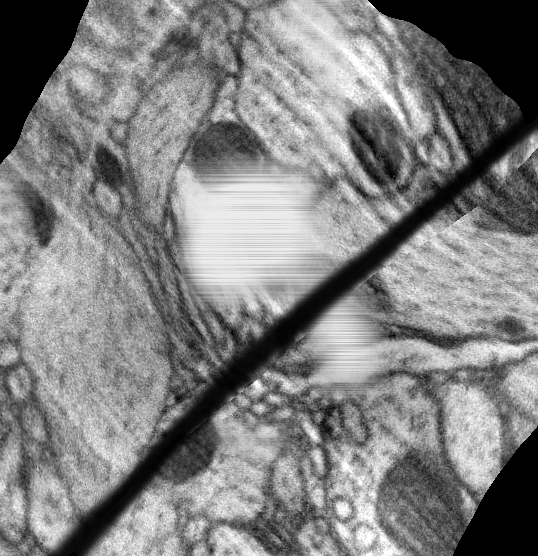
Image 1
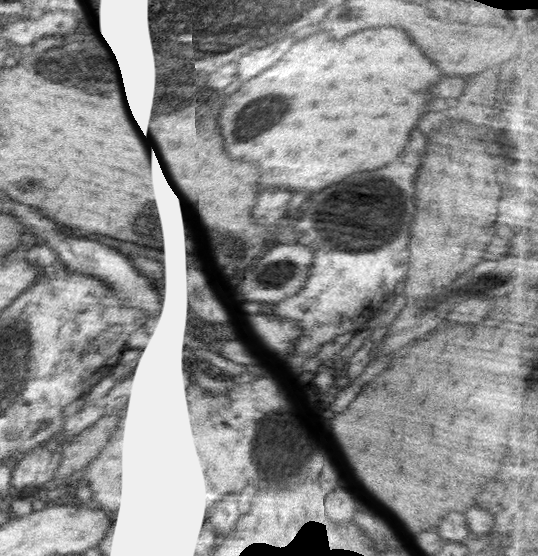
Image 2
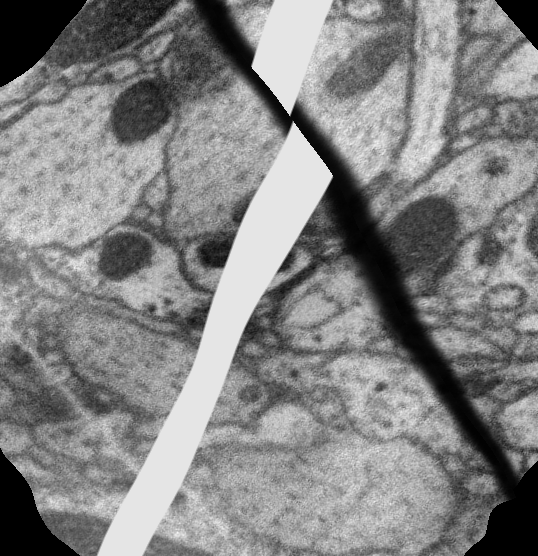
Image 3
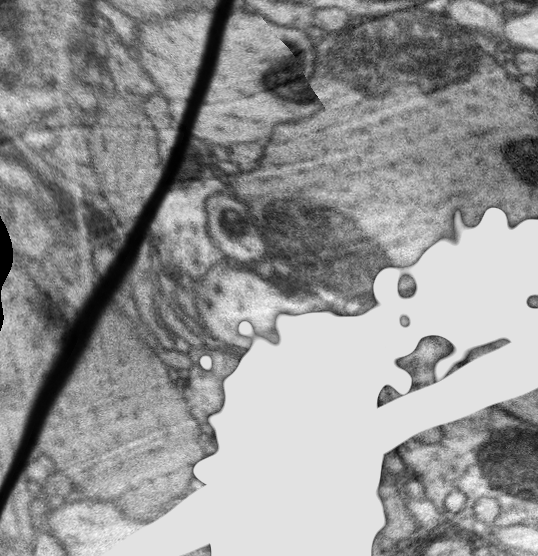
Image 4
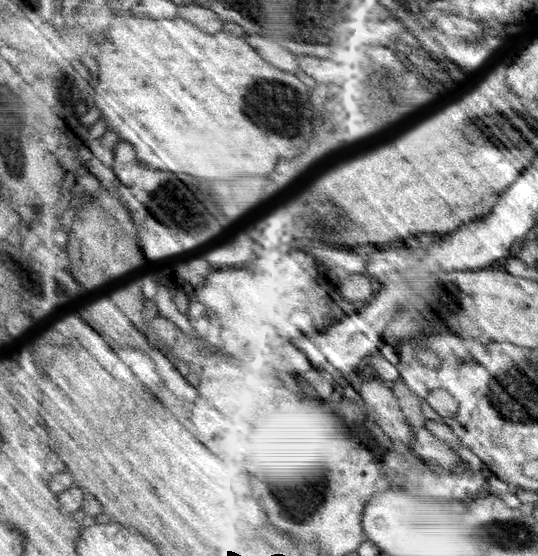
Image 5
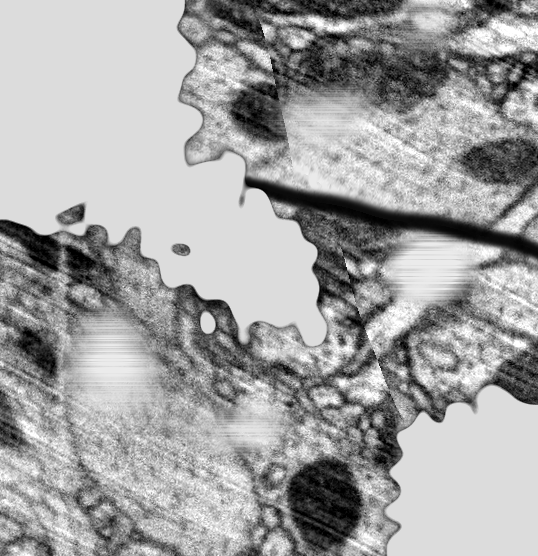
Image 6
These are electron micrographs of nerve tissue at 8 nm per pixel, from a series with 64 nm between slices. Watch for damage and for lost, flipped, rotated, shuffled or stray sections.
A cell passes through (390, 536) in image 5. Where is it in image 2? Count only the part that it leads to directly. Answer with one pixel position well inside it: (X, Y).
(58, 530)

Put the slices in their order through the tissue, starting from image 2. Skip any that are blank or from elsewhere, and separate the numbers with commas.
2, 1, 4, 6, 5, 3

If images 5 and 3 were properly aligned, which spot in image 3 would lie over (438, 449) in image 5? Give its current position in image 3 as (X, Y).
(536, 335)

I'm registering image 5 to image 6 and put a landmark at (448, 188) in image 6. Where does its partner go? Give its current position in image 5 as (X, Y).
(462, 151)

